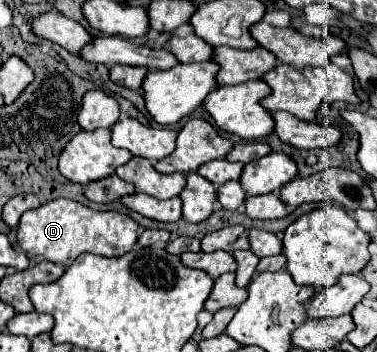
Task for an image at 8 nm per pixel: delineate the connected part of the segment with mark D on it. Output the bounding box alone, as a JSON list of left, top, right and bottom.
[17,199,139,267]

